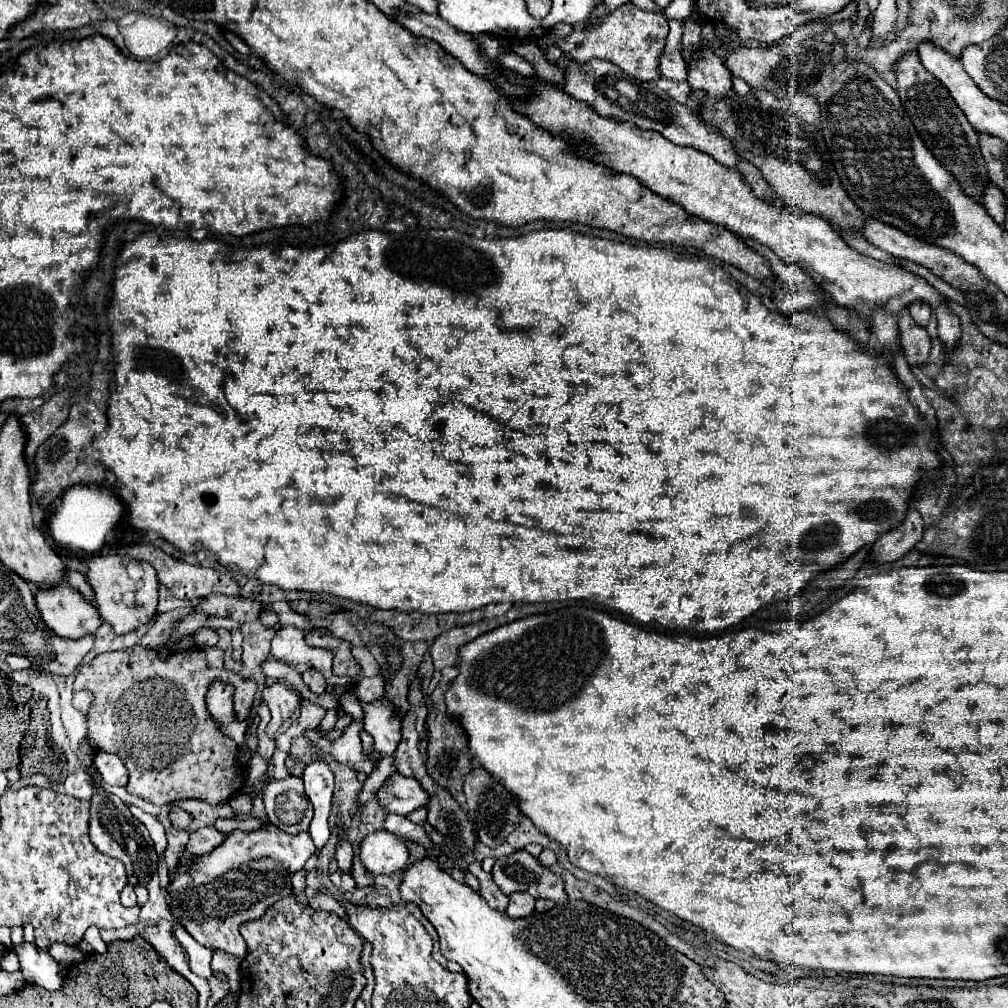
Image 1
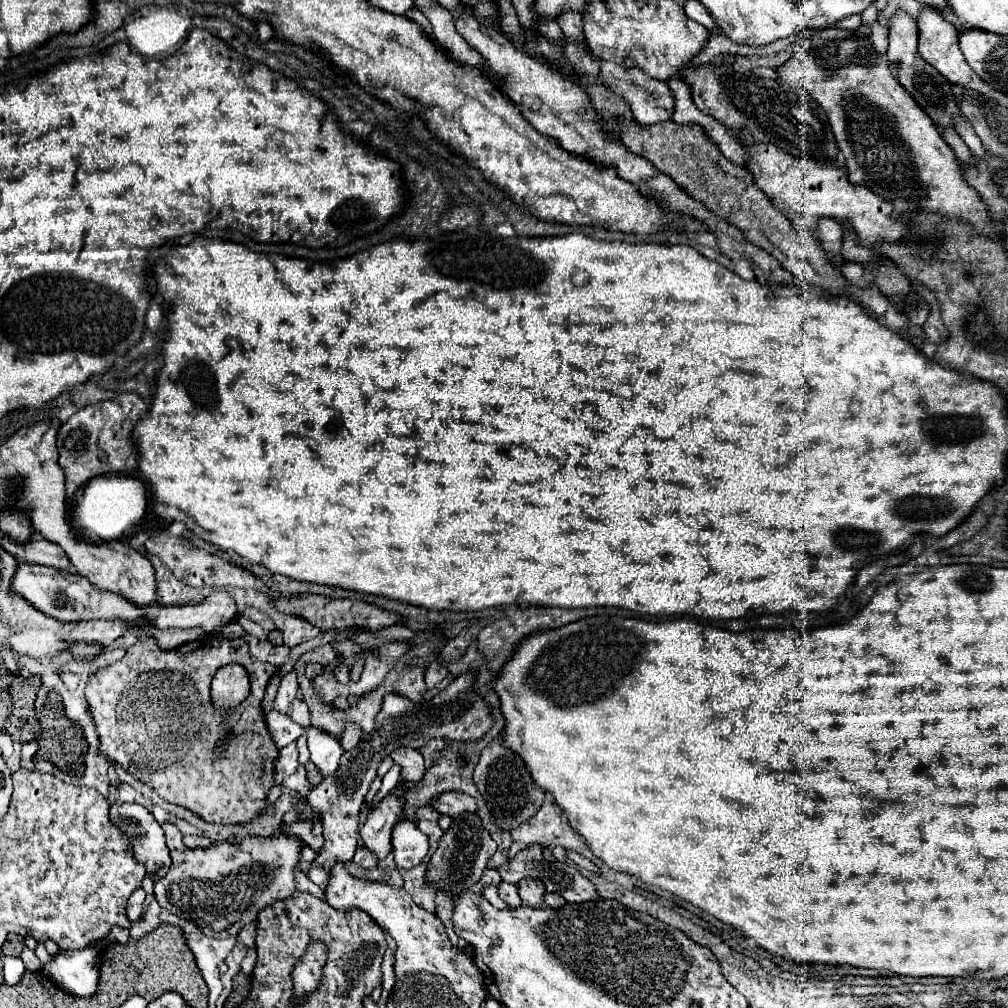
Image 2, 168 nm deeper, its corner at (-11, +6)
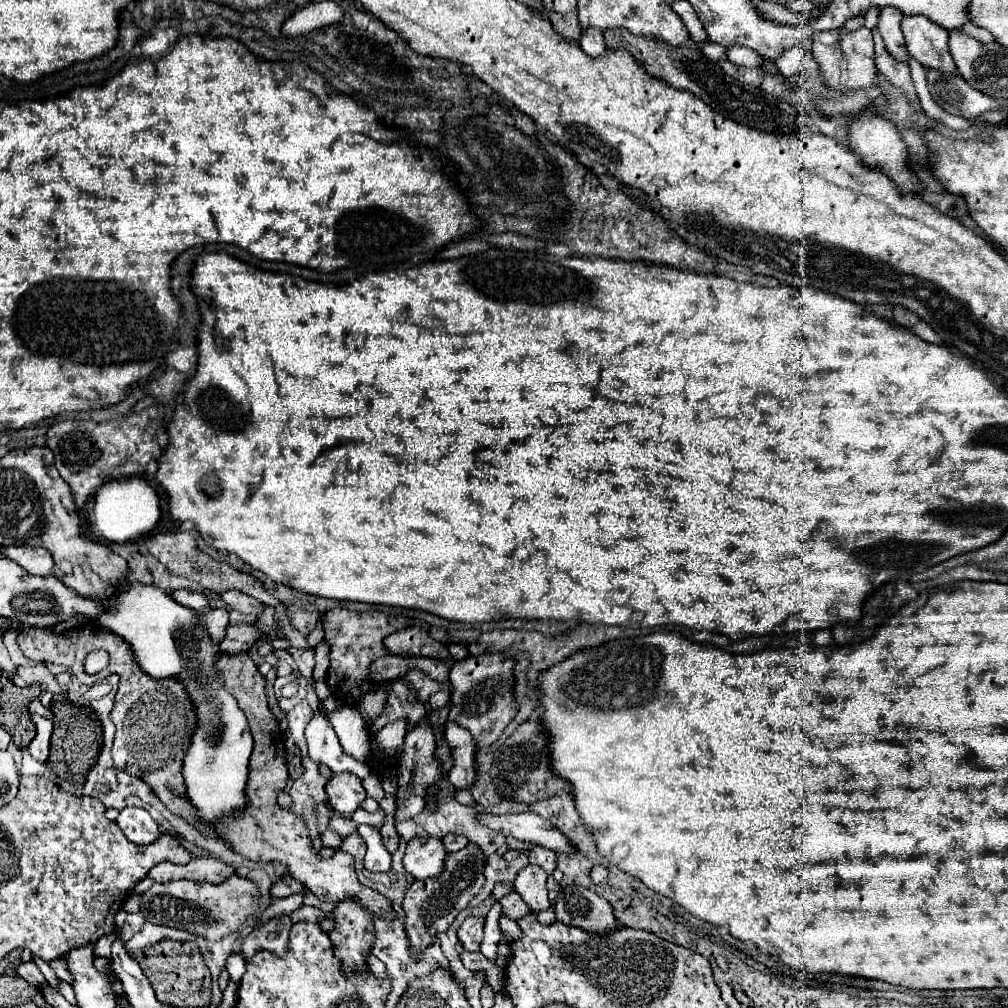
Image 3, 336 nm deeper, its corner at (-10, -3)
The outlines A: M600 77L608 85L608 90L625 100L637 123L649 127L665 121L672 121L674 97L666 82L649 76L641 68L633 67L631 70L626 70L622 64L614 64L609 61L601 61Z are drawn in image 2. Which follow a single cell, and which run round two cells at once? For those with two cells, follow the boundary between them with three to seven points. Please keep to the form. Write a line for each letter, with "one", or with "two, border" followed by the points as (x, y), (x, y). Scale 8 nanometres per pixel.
A: one

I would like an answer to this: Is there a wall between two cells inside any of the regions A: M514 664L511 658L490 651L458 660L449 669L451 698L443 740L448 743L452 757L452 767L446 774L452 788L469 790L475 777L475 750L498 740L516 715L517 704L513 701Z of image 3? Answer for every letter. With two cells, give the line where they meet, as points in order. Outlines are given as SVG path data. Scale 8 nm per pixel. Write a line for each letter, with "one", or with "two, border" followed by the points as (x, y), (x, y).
A: two, border (448, 721), (453, 721), (464, 728), (472, 738), (476, 748)

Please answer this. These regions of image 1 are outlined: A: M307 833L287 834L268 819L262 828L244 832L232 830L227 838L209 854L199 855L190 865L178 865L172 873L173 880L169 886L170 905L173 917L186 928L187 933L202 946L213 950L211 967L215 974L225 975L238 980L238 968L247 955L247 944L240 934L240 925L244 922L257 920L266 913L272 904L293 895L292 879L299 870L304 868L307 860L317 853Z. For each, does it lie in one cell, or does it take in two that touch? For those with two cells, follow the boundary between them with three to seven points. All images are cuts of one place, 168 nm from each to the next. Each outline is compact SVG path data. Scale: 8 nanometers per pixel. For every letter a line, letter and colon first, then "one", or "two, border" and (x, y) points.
A: two, border (213, 951), (216, 949), (227, 951), (240, 963)

